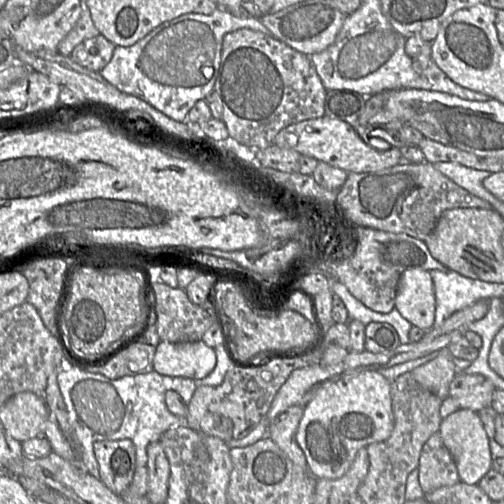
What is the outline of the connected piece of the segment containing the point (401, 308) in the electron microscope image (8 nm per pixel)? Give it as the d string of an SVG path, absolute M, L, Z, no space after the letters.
M409 268L402 273L397 285L395 308L412 326L425 331L434 326L435 295L429 271Z

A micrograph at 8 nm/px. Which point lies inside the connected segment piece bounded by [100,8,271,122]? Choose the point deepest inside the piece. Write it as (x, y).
(175, 65)

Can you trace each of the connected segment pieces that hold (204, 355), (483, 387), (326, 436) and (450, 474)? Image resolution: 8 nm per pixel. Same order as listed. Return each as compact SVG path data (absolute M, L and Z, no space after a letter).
M202 340L170 343L160 341L156 346L153 370L161 375L193 380L205 378L216 365L214 348Z
M459 373L450 383L448 397L455 399L460 409L478 412L491 406L495 390L492 381L481 374Z
M377 371L344 374L326 382L304 407L296 441L303 450L309 473L315 479L339 479L362 447L389 438L394 426L391 382Z
M438 432L424 444L417 469L424 493L460 482L456 464Z

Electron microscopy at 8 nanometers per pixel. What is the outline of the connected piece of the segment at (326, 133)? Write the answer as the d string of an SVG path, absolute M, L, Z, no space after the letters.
M325 115L285 127L276 135L273 144L281 148L293 149L301 155L313 157L348 173L383 170L401 164L403 159L401 148L376 150L368 145L350 124Z

